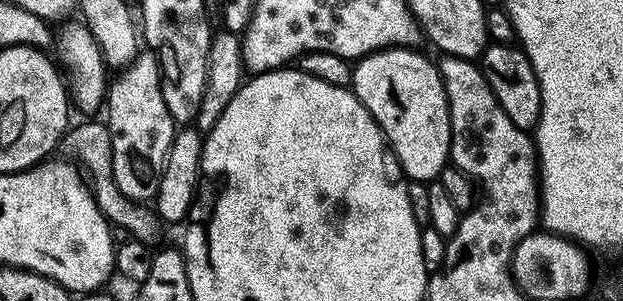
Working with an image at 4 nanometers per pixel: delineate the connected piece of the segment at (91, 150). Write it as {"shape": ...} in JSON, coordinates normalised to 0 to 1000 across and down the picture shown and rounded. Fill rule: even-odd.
{"shape":[[[156,392],[136,395],[140,399],[133,402],[132,412],[119,409],[114,432],[106,435],[104,449],[100,452],[95,482],[96,515],[122,545],[133,575],[159,698],[169,714],[177,748],[197,754],[207,771],[212,794],[241,817],[250,814],[250,797],[258,784],[258,757],[262,761],[258,721],[238,674],[204,658],[204,645],[197,645],[197,631],[191,631],[191,618],[185,618],[185,565],[178,551],[181,502],[178,498],[173,409],[162,402],[161,412],[159,402],[149,399]]]}

